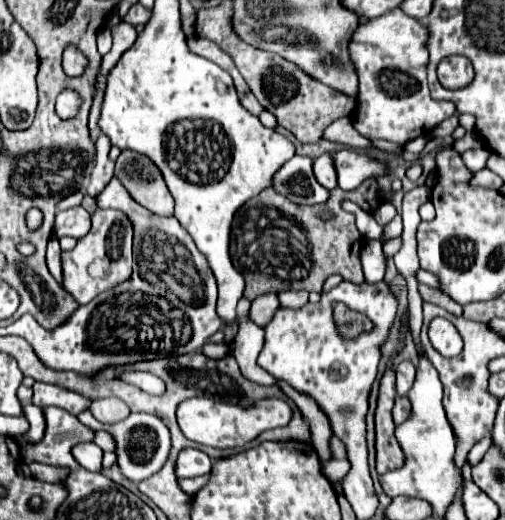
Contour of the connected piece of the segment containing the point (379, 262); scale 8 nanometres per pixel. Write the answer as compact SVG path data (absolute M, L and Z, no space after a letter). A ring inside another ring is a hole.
M366 239L360 259L362 259L366 283L378 283L378 281L384 279L386 257L384 257L384 251L382 251L382 241Z

